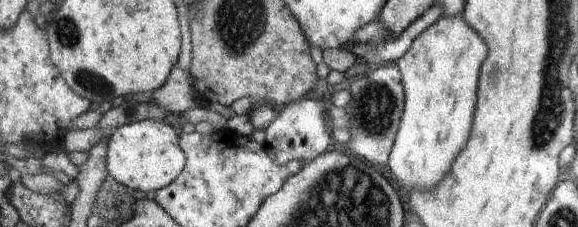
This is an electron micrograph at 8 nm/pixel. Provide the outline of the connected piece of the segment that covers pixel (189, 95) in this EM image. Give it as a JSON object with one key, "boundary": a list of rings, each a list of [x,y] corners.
{"boundary":[[[175,63],[165,83],[152,93],[149,103],[165,110],[167,114],[185,114],[185,111],[196,108],[195,98],[190,73]]]}

